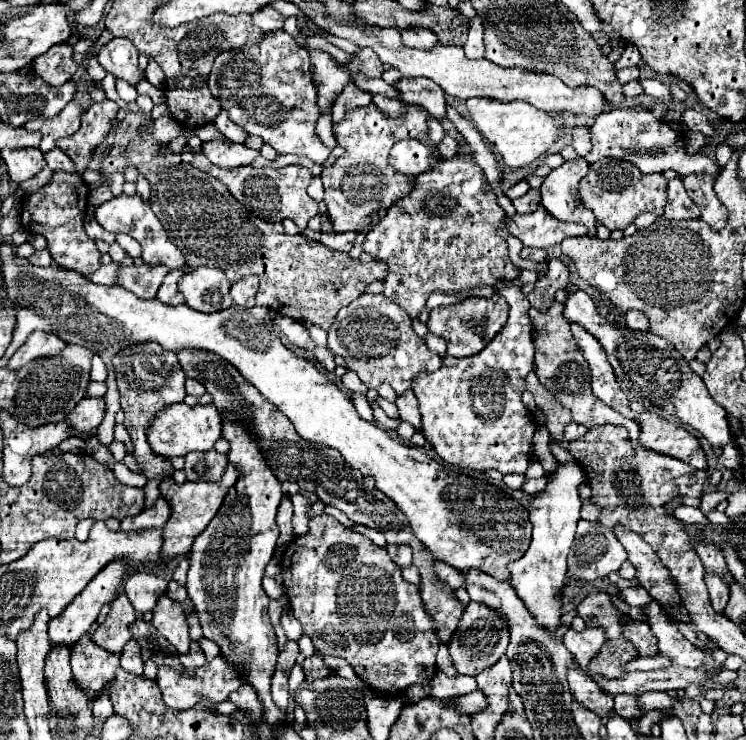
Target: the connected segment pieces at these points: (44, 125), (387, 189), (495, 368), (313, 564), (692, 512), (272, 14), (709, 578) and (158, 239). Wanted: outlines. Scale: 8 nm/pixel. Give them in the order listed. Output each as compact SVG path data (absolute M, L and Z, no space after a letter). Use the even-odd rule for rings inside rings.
M70 101L58 115L50 117L50 119L44 119L44 117L32 119L32 121L28 121L24 125L24 129L32 129L32 131L40 131L42 133L40 149L46 153L48 149L56 147L58 139L70 137L72 133L78 131L80 115L82 115L80 105L76 101Z
M368 105L362 109L348 111L346 117L338 125L334 125L334 135L338 143L346 147L346 155L338 157L334 165L322 171L322 183L324 183L324 203L328 207L328 217L336 233L364 231L370 219L380 209L388 209L396 199L400 199L410 191L414 179L400 175L396 169L392 169L388 165L388 155L396 141L408 137L418 137L420 141L434 145L428 139L426 115L428 113L422 107L414 105L400 119L388 119L374 105Z
M500 279L496 283L496 295L504 297L510 307L510 317L504 329L494 337L494 341L488 343L486 349L472 357L452 359L444 357L442 367L434 373L420 373L414 379L412 391L416 393L420 401L420 413L422 413L422 435L432 443L434 451L440 459L446 463L484 471L484 469L496 469L502 475L506 473L518 473L524 475L530 465L532 457L532 435L536 431L534 421L530 419L530 411L522 403L524 393L524 377L534 369L534 345L532 345L532 325L528 319L530 303L516 281Z
M322 513L312 517L308 533L298 535L294 543L284 551L280 567L284 573L290 609L316 647L312 659L304 661L306 681L316 681L332 675L332 671L322 661L324 655L346 659L372 691L382 691L388 695L400 695L408 685L434 677L436 649L440 641L432 625L432 615L424 611L420 589L402 579L400 567L382 547L370 543L366 537L354 531L348 531L348 527L344 527L332 515ZM312 661L318 663L316 669L310 669Z
M676 507L674 509L674 515L678 519L684 519L686 523L692 523L692 525L708 525L708 519L706 515L698 509L698 507Z
M264 7L264 9L260 9L260 13L252 15L252 23L256 27L260 27L264 33L266 31L278 31L278 29L282 29L284 17L280 13L276 13L272 7Z
M706 573L706 585L710 591L710 599L712 599L712 607L716 613L724 613L726 605L728 605L728 593L730 589L726 587L726 583L712 573Z
M120 195L120 197L112 197L110 201L102 203L98 209L96 209L96 221L106 229L106 231L112 231L112 233L128 233L130 237L134 237L140 245L142 245L142 259L144 263L150 263L150 265L168 265L170 269L178 269L184 265L184 255L182 251L174 245L174 241L168 237L168 233L164 231L164 227L160 225L160 221L156 219L156 215L152 213L150 205L142 203L142 199L138 195Z

